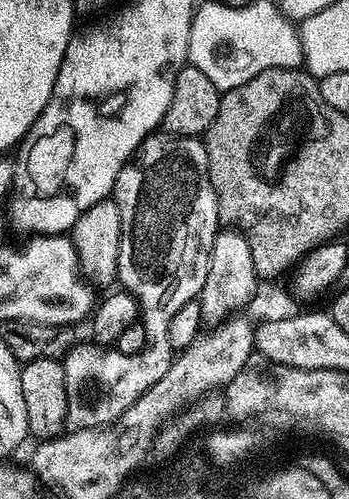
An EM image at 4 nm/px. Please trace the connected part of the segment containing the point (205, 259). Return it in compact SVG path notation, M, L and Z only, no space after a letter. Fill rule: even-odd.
M149 137L144 140L142 150L139 152L135 161L129 161L124 164L123 169L118 173L116 185L112 189L111 198L116 200L118 209L122 213L122 237L120 238L120 248L118 249L118 269L116 274L119 282L125 288L135 289L134 294L138 300L138 315L146 324L148 329L148 344L141 351L133 355L123 355L121 351L115 349L105 349L100 345L91 345L92 347L82 347L75 345L70 348L67 355L62 359L65 369L65 389L68 398L67 422L73 428L81 427L107 427L110 423L122 417L122 413L126 413L126 409L130 409L130 405L134 405L134 401L138 401L138 397L142 397L142 393L146 393L158 381L162 381L162 377L166 377L166 369L170 369L174 358L174 352L170 345L170 333L168 332L168 322L174 313L178 313L178 309L182 309L182 305L186 305L191 299L199 296L202 285L206 285L206 273L210 269L210 253L212 246L216 240L216 233L221 226L220 214L218 213L218 205L216 204L216 194L214 193L214 185L208 176L208 158L206 157L206 149L203 142L196 137L163 137L164 139L156 139L157 137Z

